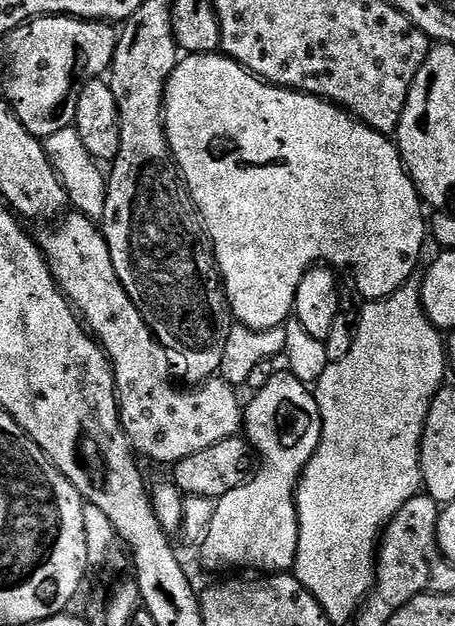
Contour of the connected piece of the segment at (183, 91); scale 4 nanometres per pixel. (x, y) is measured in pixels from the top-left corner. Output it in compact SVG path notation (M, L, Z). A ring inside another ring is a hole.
M220 52L191 54L178 61L165 86L165 135L169 141L169 148L173 151L173 160L185 179L185 187L201 212L213 255L217 258L217 269L220 270L225 284L225 295L229 297L230 311L240 325L252 330L284 327L293 314L293 301L299 288L299 280L303 280L303 276L315 264L324 263L337 272L349 270L358 292L365 300L391 296L414 277L417 261L421 258L421 249L425 246L425 238L427 242L427 218L421 215L421 195L417 193L416 184L405 171L396 141L377 130L372 130L366 122L358 122L348 110L328 102L325 98L316 98L314 94L272 86L270 82L265 82L240 66L236 60L226 58Z

